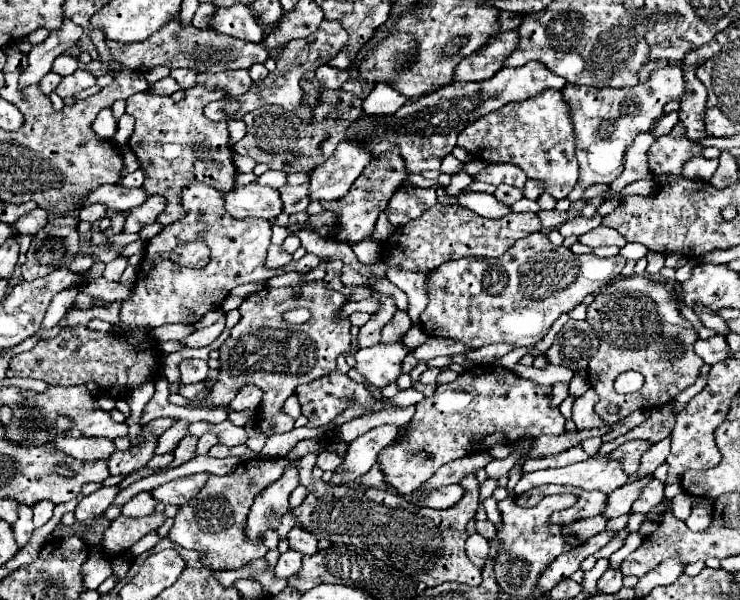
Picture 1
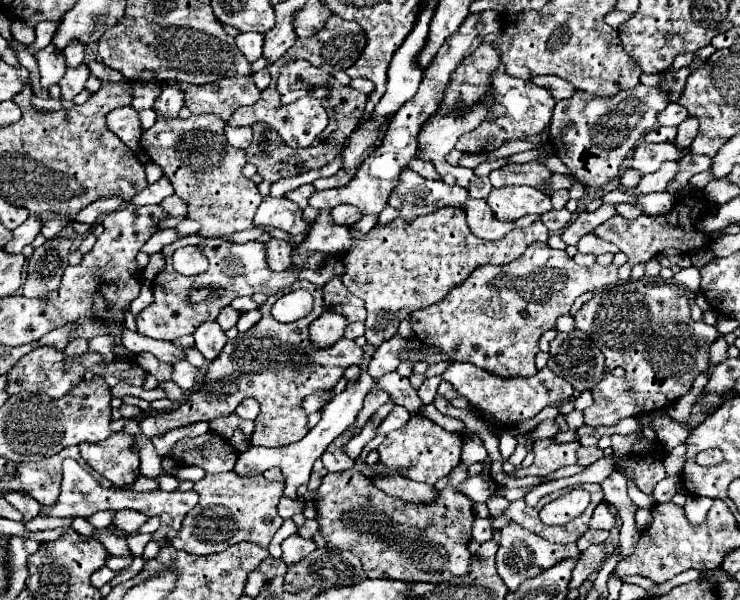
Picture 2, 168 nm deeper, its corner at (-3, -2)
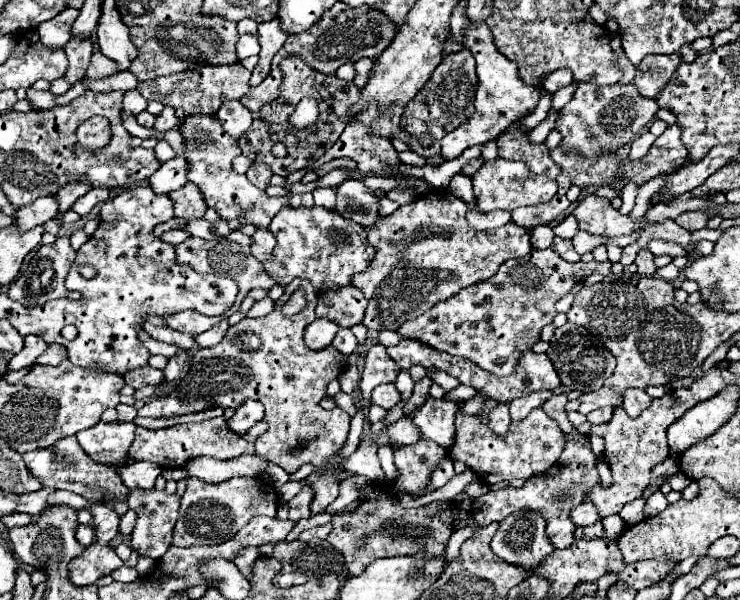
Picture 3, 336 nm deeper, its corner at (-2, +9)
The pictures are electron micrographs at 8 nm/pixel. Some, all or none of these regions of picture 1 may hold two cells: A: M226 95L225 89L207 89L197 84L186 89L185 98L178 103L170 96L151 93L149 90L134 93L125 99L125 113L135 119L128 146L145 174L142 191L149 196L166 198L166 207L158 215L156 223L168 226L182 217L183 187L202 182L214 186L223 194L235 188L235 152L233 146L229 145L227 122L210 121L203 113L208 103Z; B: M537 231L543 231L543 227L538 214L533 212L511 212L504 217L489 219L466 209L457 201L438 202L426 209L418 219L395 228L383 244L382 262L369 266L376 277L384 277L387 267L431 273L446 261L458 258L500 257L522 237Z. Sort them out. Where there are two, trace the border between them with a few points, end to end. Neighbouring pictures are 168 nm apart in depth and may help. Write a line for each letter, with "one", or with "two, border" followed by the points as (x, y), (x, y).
A: one
B: one

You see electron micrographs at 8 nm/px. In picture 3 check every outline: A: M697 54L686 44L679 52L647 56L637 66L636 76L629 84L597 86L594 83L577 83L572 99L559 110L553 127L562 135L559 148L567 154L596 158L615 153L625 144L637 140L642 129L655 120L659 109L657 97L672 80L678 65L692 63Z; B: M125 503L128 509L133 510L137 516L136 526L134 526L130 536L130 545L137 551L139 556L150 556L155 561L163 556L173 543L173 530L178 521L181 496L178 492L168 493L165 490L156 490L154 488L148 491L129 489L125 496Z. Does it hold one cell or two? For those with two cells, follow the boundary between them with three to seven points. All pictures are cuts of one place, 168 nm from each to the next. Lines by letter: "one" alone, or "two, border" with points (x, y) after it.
A: two, border (632, 83), (642, 95), (656, 99)
B: one

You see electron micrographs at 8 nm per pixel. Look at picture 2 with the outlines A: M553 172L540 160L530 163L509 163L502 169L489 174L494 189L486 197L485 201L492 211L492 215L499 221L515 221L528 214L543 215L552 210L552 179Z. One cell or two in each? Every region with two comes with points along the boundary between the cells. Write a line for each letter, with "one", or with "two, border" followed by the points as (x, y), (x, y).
A: two, border (494, 188), (506, 185), (528, 185), (549, 196)

